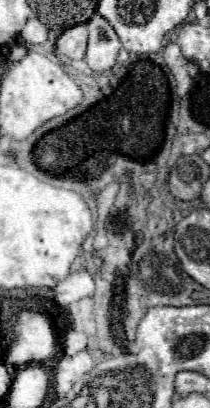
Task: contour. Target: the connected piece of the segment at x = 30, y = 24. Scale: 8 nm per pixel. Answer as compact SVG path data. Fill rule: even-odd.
M30 18L22 30L22 40L26 48L34 44L44 44L48 40L48 28L38 18Z

